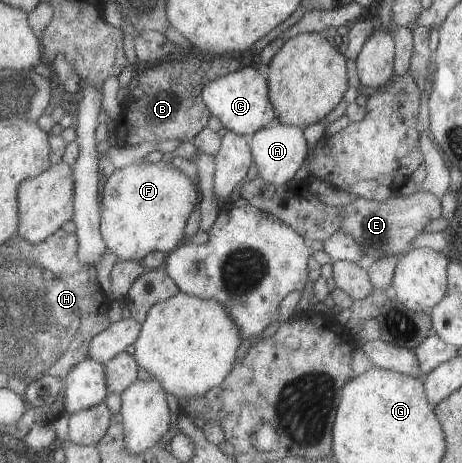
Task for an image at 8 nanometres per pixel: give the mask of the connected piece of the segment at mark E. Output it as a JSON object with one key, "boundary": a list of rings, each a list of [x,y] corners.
{"boundary":[[[419,190],[408,197],[394,192],[385,202],[356,197],[353,202],[341,207],[345,217],[339,231],[351,235],[351,239],[361,245],[361,249],[367,256],[365,261],[375,263],[377,259],[387,257],[387,255],[402,256],[408,250],[414,249],[413,240],[431,221],[433,223],[442,217],[441,203],[442,201],[433,193],[425,190]]]}

